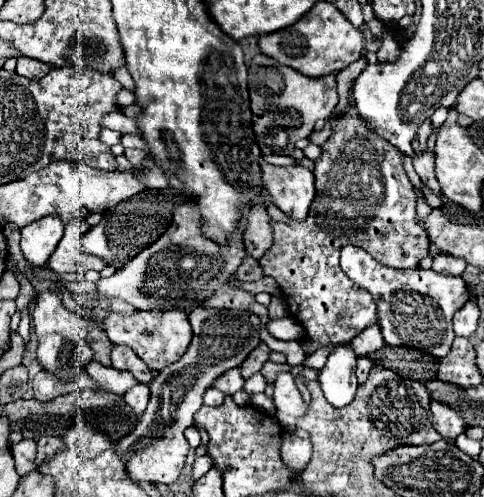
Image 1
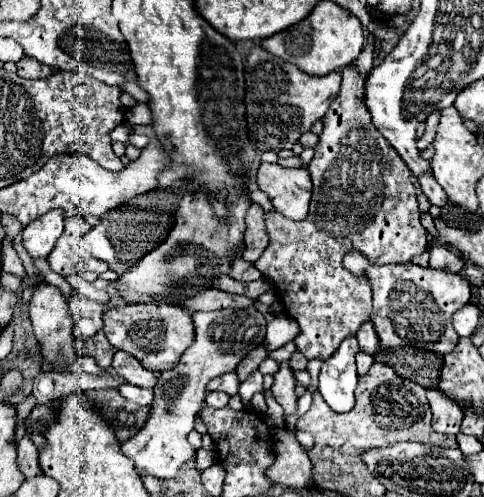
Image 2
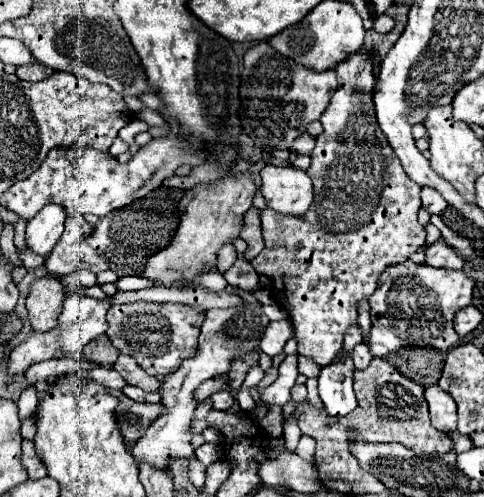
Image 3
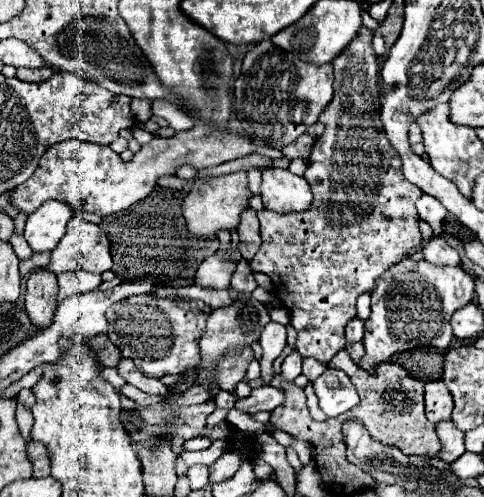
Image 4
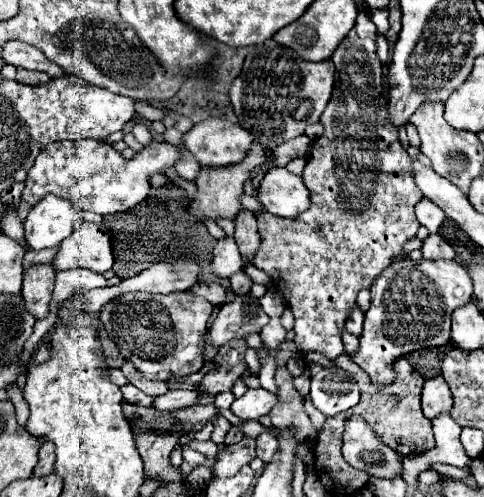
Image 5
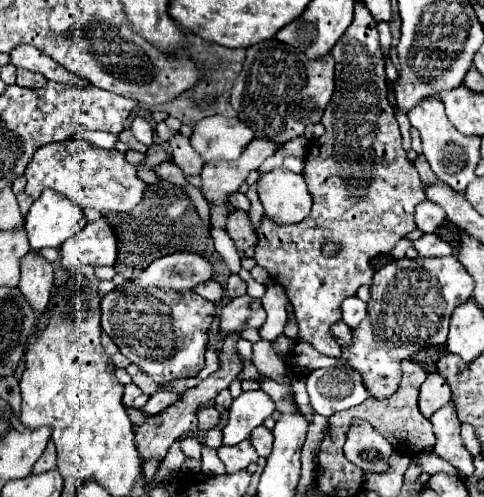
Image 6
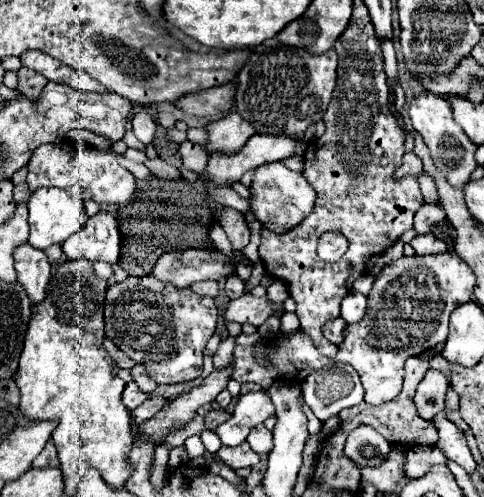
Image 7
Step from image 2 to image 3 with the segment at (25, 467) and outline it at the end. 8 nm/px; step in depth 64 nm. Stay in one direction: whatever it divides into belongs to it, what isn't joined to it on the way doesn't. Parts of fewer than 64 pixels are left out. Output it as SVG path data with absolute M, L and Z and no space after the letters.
M22 440L22 458L20 460L22 460L22 466L28 472L28 478L44 478L48 474L46 468L44 468L44 464L36 456L32 440Z

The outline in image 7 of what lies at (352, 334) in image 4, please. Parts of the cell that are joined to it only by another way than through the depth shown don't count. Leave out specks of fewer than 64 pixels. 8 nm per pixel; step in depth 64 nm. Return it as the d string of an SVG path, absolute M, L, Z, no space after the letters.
M352 290L342 300L342 318L346 320L346 324L354 324L354 322L360 322L364 314L366 314L366 296Z

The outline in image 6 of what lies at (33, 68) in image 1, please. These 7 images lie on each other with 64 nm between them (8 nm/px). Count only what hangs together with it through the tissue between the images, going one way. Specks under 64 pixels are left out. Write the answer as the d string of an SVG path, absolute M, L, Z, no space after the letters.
M18 68L18 70L16 70L16 76L18 76L16 84L18 84L18 86L26 86L26 88L36 88L36 86L40 88L40 86L44 86L44 84L48 82L46 76L42 76L42 74L38 74L38 72L24 70L24 68Z

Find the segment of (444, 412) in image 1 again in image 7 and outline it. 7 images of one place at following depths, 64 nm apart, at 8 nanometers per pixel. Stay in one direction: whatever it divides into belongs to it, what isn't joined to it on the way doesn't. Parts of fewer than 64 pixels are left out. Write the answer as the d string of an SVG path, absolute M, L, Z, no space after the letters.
M428 370L424 380L420 382L416 396L414 396L414 404L418 408L418 414L424 420L432 420L432 416L436 412L440 412L440 408L444 408L444 398L448 392L448 378L440 372L440 370Z

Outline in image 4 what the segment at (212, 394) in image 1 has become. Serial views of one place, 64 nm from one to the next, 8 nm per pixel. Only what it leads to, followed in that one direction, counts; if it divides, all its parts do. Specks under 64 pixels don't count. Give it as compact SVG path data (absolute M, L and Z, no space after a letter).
M220 390L220 392L214 396L214 402L216 402L216 408L232 410L232 408L234 408L234 402L236 402L236 394L232 394L232 392L228 392L228 390Z

